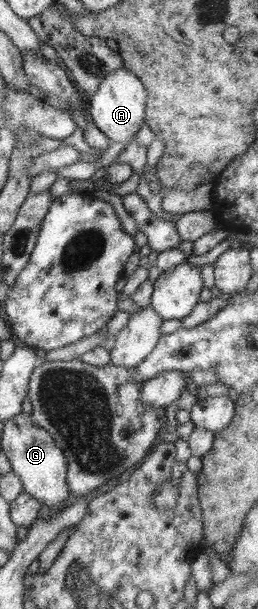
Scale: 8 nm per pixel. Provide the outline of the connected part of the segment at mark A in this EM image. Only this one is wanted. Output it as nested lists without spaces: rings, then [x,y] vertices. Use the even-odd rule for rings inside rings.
[[[121,67],[101,79],[97,92],[87,99],[86,115],[111,142],[130,142],[144,123],[147,99],[143,82]]]

